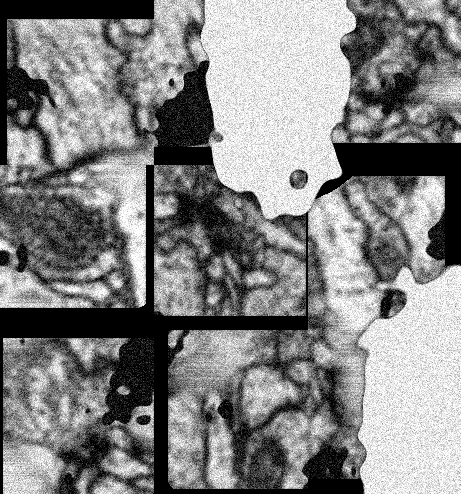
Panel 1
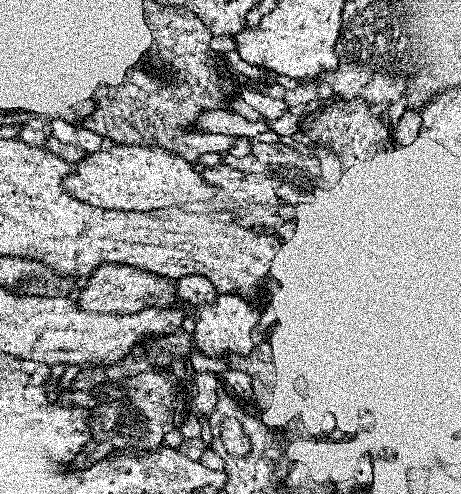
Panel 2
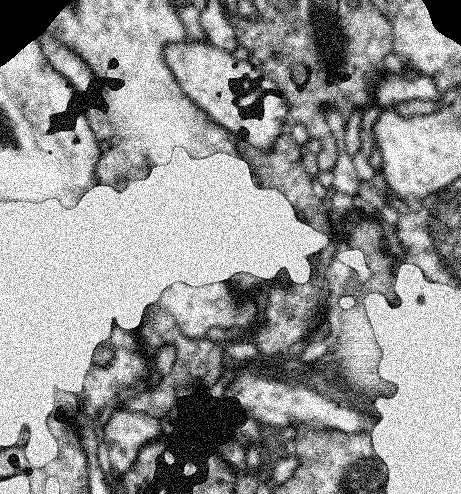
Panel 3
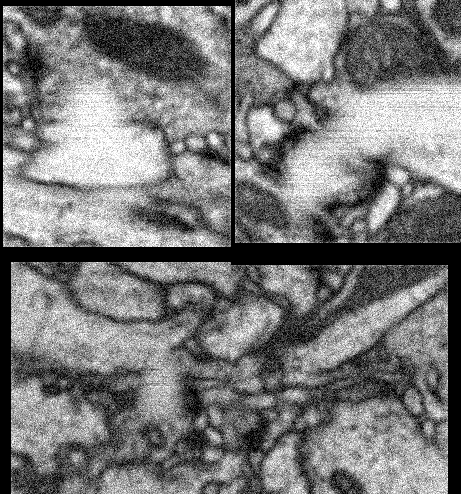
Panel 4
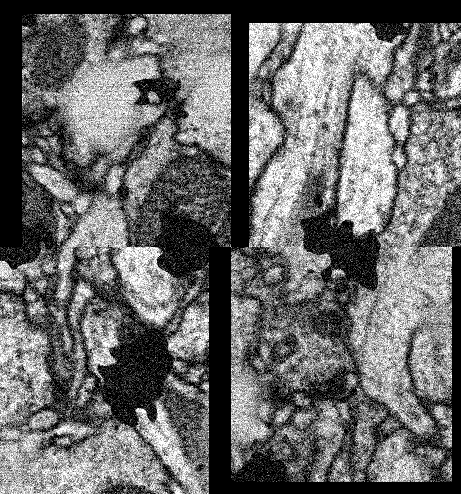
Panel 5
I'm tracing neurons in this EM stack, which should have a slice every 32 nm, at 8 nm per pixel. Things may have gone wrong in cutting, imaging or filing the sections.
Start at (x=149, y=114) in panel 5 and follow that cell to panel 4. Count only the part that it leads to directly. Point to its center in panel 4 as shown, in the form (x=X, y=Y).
(x=305, y=119)

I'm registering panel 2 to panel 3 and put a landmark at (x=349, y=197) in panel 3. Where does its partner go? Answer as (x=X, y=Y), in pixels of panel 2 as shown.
(x=289, y=116)

